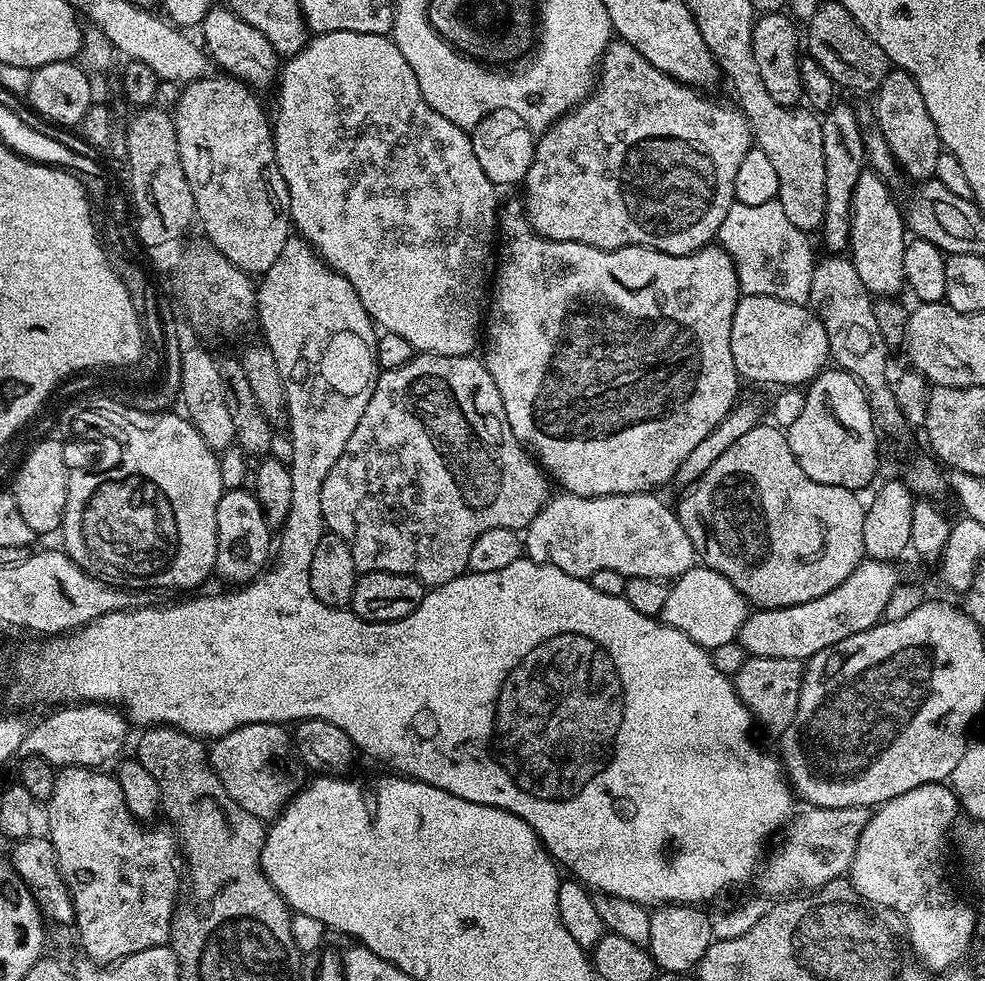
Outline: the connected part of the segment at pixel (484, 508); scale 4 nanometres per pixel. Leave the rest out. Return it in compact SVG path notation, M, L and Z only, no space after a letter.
M426 352L413 355L412 361L406 366L389 368L377 375L374 394L370 394L370 402L366 402L366 410L362 410L362 418L358 418L358 426L354 426L354 434L350 434L346 442L346 450L342 450L338 462L334 462L326 474L326 482L322 486L322 518L325 529L340 536L350 546L357 573L398 572L412 576L425 586L435 586L468 572L470 546L474 546L474 538L478 538L478 534L491 528L527 528L528 523L544 509L545 502L550 499L548 484L549 477L542 471L541 465L529 455L522 441L510 430L502 406L502 394L498 394L498 386L494 386L494 378L483 359L472 354L439 356Z

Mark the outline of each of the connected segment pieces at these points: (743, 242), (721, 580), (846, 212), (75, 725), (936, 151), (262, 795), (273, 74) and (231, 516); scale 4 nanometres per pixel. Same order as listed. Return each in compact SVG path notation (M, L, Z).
M776 200L762 206L746 206L733 203L718 233L719 247L725 248L736 263L736 273L740 279L740 291L747 295L770 295L790 303L807 305L812 294L812 248L808 245L809 237L790 218L786 218L782 206Z
M693 566L671 581L659 619L671 628L682 630L698 646L714 649L737 639L742 622L750 614L744 595L718 570Z
M833 103L827 112L823 113L822 154L826 158L826 214L822 225L824 240L828 243L827 251L840 254L849 247L852 235L852 195L858 186L858 178L866 171L864 155L864 132L856 118L856 112L848 104Z
M80 702L75 706L57 708L60 708L57 712L29 727L20 743L18 752L21 757L41 756L53 769L63 770L74 767L99 769L107 760L115 761L121 755L120 747L130 729L123 711L115 712L112 709L115 707L104 702Z
M892 66L874 93L874 99L875 127L886 138L899 171L903 175L905 172L910 179L916 180L915 182L933 179L942 145L938 130L934 126L934 118L930 118L930 110L926 110L926 98L922 98L922 90L918 90L918 82L903 68Z
M254 722L238 726L234 730L230 730L226 734L215 737L211 741L208 748L208 761L212 764L212 768L218 774L218 778L222 782L222 786L226 790L226 794L230 794L230 798L234 798L234 802L238 802L238 806L242 806L242 810L246 810L246 814L254 814L254 818L271 822L284 811L289 800L294 795L294 787L292 788L292 780L288 777L288 764L284 760L276 760L276 752L289 751L290 736L286 733L285 725L282 724L263 724L262 722Z
M217 6L204 15L202 25L204 31L203 47L210 57L211 63L217 69L223 70L229 77L235 78L248 85L253 90L268 88L277 83L278 73L282 68L281 57L276 55L274 46L266 42L266 38L254 26L242 22L227 6Z
M247 487L227 489L220 496L218 502L218 518L216 519L216 547L215 575L229 580L229 585L243 586L256 579L265 571L270 560L270 553L274 548L273 529L269 527L264 510L259 505L255 491Z

